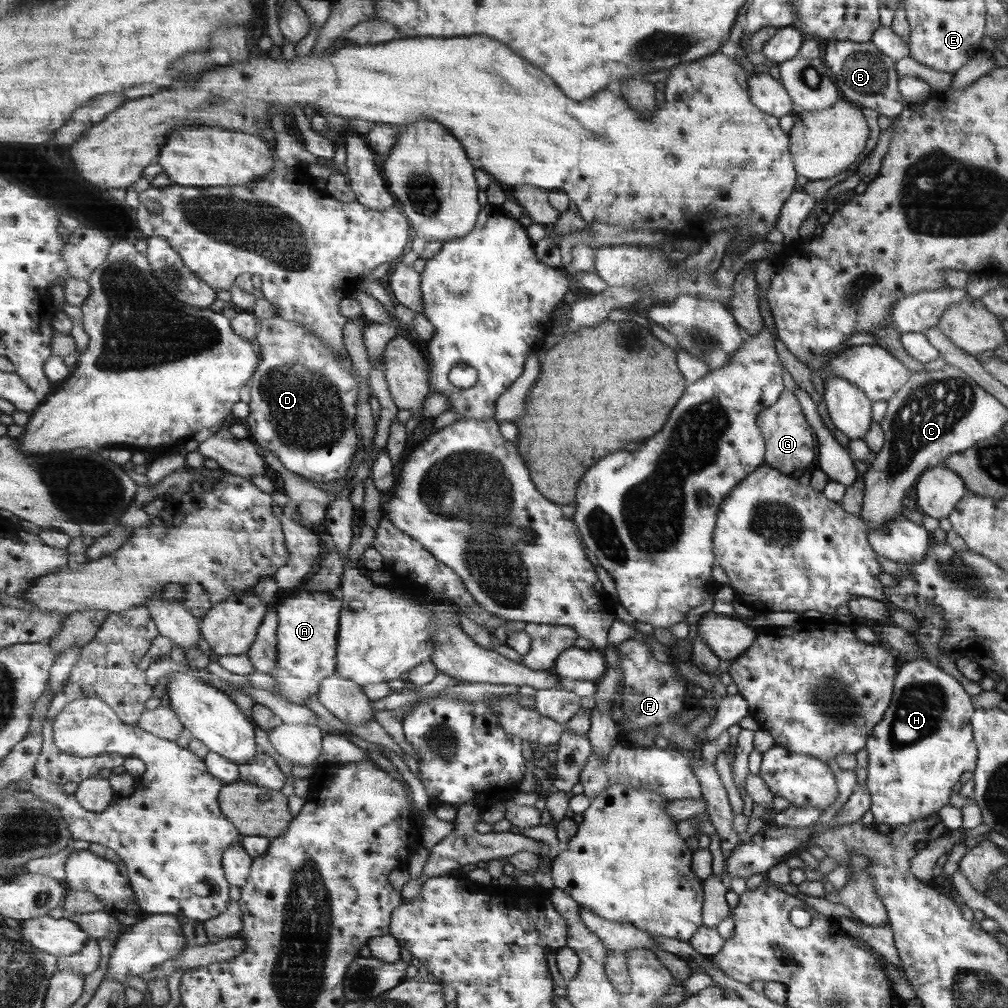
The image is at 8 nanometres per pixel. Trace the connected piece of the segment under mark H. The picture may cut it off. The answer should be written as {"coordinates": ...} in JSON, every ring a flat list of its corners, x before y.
{"coordinates":[[913,658,913,660,903,661,903,666,899,668,899,672,894,680,892,702,883,715,881,722,871,731,865,746,868,756,866,786,867,791,869,791,869,797,871,797,869,812,873,815,871,823,873,826,890,831,893,828,904,826,904,824,921,821,931,815,937,815,939,809,947,806,947,801,949,801,951,797,951,788,953,788,953,784,959,780,959,776,964,772,974,772,978,760,977,744,974,738,971,738,972,725,970,724,970,718,971,712,974,712,974,708,971,705,969,694,965,693,961,686,953,677,941,671,937,665,931,664,931,662,923,658]]}

